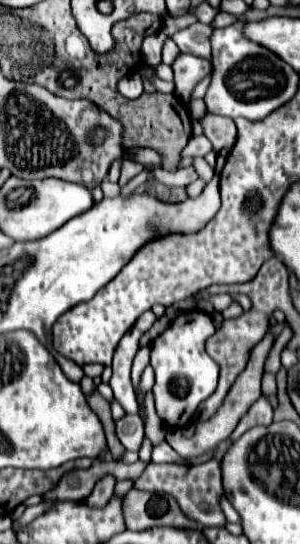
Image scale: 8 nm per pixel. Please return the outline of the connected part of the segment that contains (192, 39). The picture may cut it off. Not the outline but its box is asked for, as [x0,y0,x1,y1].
[172,24,212,60]

